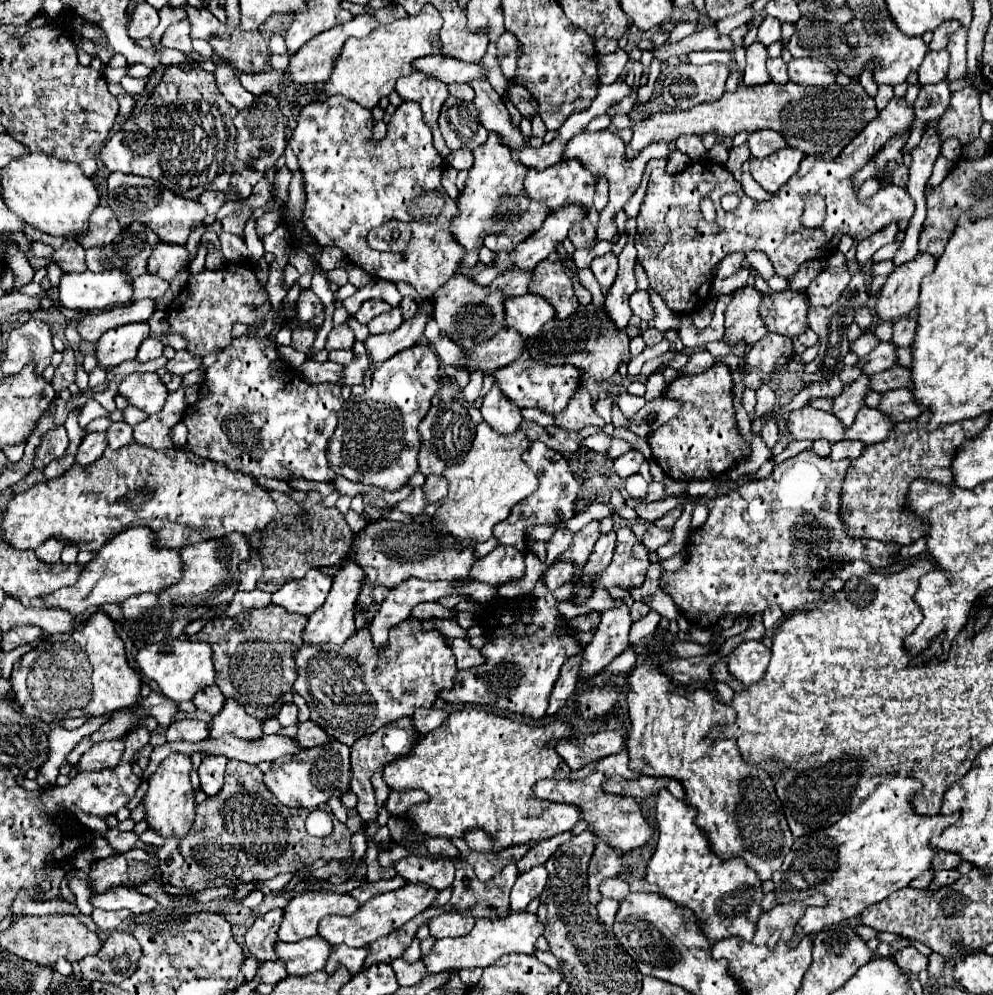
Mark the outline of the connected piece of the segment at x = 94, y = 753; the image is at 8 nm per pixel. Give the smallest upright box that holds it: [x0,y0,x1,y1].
[75,740,123,772]

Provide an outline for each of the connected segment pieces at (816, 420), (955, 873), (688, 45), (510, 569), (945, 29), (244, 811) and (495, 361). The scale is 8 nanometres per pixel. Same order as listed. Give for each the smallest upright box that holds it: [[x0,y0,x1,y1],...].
[[772,402,845,456],[929,868,959,892],[653,26,735,60],[471,546,525,586],[929,20,961,50],[169,760,351,890],[465,328,525,374]]

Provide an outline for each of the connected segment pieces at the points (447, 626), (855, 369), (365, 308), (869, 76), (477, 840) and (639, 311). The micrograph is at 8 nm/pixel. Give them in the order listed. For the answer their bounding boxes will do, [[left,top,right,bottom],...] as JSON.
[[439,620,469,638],[839,366,861,384],[355,300,391,324],[859,70,877,96],[463,830,493,852],[629,292,655,320]]

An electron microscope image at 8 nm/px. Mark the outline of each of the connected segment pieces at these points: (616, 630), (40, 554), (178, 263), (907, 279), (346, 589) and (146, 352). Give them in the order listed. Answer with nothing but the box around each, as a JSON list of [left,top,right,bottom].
[[581,598,631,678],[35,538,63,562],[147,244,191,282],[877,254,935,320],[303,556,365,646],[137,338,165,362]]

